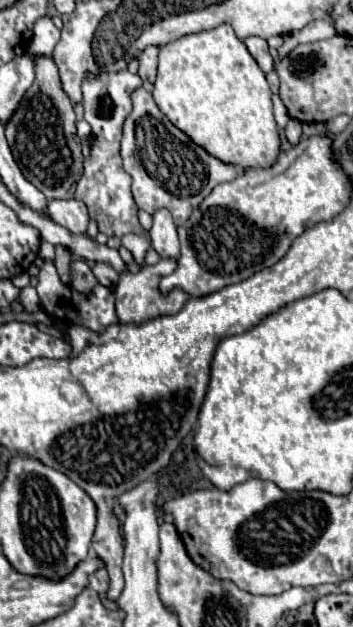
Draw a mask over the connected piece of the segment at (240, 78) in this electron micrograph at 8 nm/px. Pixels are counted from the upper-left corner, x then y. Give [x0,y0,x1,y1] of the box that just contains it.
[152,23,280,167]

